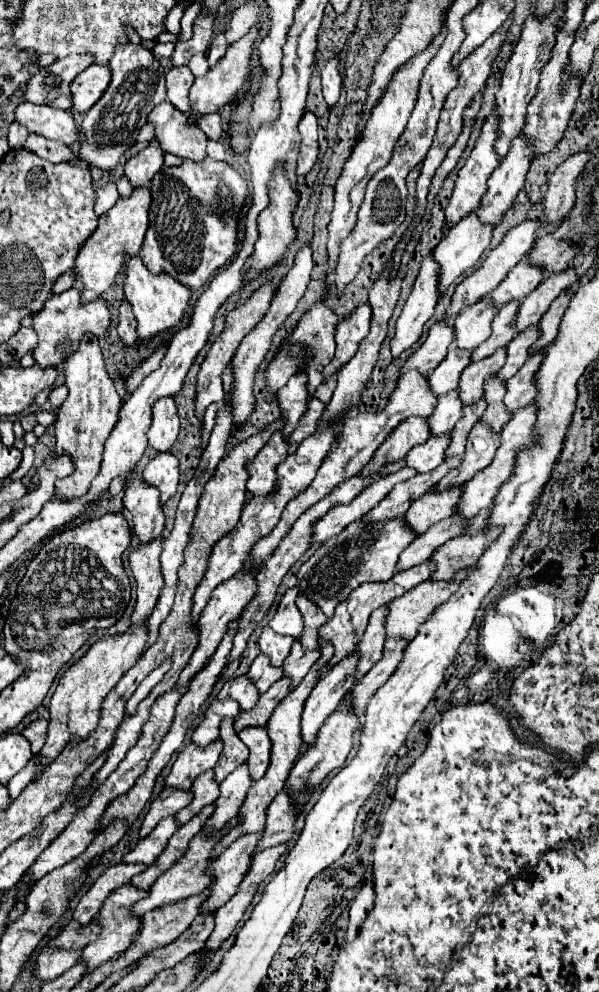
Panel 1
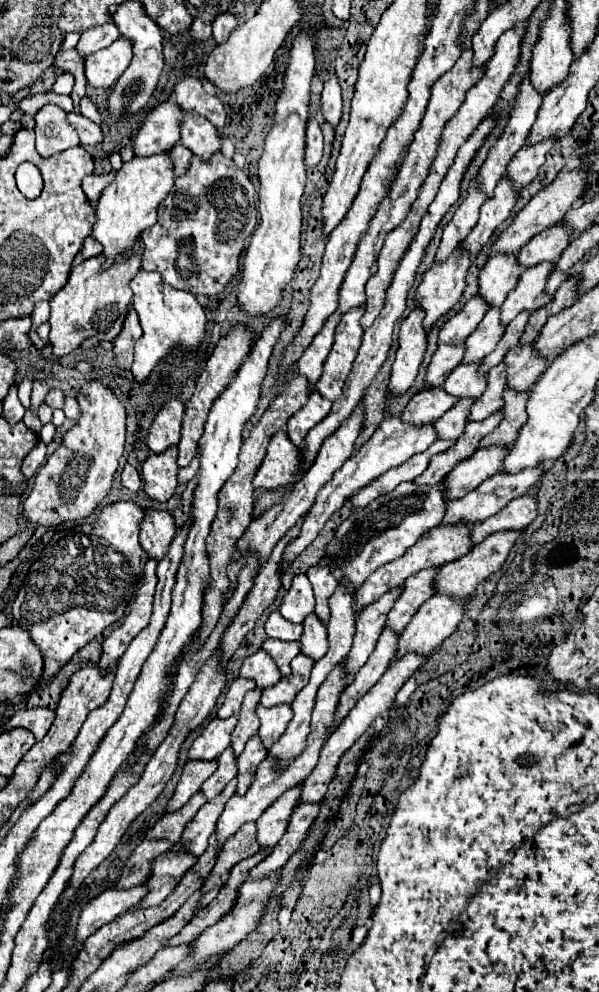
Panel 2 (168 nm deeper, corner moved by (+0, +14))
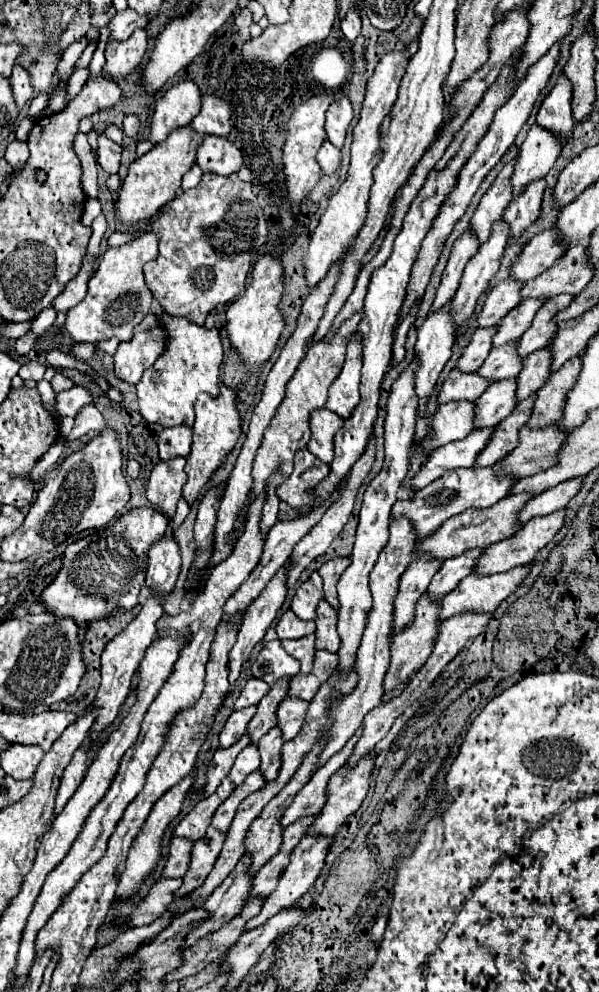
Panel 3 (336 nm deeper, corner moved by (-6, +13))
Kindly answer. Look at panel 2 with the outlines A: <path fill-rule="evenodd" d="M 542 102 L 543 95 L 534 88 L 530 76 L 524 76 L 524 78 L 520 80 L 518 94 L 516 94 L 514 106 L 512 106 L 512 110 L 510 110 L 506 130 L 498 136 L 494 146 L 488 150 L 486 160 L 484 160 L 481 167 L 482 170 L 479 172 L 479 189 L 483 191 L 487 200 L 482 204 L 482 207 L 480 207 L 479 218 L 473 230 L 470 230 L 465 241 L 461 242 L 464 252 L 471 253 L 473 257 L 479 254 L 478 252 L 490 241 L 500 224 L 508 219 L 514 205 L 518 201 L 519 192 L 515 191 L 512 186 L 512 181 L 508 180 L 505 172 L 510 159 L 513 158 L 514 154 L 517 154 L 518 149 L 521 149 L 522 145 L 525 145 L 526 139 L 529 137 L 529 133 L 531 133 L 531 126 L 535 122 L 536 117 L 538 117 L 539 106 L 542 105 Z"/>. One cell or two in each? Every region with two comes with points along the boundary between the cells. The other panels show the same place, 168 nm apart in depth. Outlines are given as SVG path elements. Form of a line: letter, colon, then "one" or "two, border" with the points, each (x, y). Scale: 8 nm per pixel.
A: two, border (504, 174), (496, 183), (492, 195), (487, 198)

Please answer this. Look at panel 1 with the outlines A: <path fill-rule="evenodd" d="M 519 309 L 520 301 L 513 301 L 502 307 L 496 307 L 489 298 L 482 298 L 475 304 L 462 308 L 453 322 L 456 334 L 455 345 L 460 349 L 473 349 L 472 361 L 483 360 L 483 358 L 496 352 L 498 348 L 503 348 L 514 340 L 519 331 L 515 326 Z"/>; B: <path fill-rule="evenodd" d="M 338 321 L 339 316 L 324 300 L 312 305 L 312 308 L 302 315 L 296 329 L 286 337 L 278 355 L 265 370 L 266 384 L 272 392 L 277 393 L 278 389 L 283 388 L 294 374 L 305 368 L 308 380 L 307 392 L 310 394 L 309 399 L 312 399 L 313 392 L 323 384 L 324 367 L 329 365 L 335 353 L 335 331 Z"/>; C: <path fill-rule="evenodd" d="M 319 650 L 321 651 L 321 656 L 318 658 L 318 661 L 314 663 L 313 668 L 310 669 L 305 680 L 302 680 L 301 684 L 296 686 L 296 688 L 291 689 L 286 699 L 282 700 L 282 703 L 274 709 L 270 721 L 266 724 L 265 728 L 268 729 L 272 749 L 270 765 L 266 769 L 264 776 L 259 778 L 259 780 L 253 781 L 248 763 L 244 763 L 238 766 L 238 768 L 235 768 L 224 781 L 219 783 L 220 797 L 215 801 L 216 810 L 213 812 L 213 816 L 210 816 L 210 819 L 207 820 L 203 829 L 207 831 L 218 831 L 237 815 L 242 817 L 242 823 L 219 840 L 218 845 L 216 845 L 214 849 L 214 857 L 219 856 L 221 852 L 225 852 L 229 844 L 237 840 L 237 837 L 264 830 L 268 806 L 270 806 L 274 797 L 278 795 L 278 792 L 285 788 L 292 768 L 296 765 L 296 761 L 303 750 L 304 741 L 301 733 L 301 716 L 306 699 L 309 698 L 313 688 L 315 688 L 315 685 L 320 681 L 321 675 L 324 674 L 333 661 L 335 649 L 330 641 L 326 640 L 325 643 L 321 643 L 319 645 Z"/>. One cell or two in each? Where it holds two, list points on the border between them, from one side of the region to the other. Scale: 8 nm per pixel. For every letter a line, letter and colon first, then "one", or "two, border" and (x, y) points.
A: two, border (499, 307), (492, 320), (490, 334), (473, 349)
B: one
C: two, border (253, 781), (239, 807), (239, 814)

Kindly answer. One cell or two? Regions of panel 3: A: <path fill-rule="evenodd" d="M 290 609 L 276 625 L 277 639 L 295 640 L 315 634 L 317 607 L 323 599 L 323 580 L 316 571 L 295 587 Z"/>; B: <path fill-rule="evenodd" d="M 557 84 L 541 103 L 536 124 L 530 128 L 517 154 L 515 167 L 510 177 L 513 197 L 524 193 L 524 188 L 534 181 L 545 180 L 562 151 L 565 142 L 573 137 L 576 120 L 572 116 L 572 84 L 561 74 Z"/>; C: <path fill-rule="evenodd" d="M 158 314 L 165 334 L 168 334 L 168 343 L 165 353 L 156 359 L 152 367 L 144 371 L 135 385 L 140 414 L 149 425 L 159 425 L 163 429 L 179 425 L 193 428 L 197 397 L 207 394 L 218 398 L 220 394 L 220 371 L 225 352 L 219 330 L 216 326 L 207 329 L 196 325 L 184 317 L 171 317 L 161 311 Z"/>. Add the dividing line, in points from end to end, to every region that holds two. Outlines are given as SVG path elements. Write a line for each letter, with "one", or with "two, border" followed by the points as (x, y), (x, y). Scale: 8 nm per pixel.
A: two, border (290, 608), (304, 620), (314, 620)
B: two, border (536, 124), (553, 133), (563, 143)
C: one

